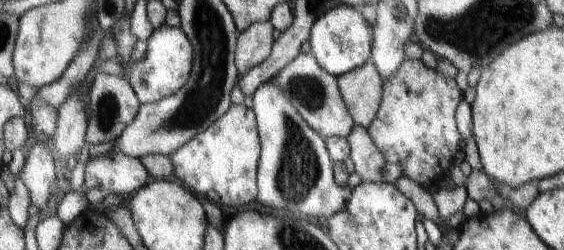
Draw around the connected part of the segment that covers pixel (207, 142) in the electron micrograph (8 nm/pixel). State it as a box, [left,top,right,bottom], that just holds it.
[169,103,262,207]

